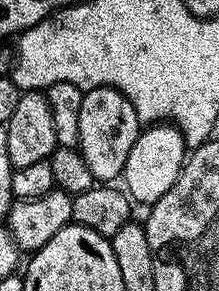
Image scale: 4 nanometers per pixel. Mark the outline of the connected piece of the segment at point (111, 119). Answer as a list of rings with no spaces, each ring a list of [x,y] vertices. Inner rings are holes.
[[[99,86],[85,93],[82,113],[78,118],[78,149],[86,160],[93,179],[108,184],[123,175],[130,148],[134,148],[141,129],[142,123],[138,120],[138,112],[134,112],[134,104],[130,104],[130,100],[121,90],[112,86]]]

